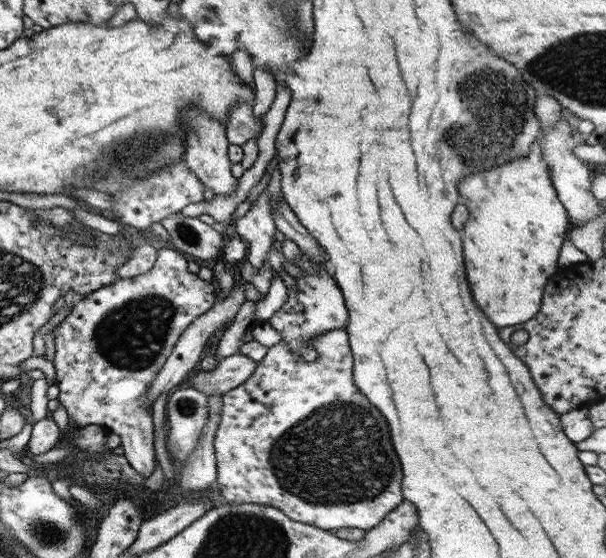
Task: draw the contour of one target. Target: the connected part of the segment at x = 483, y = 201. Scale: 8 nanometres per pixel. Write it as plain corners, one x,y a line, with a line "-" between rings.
542,156
537,159
521,157
501,167
469,175
457,185
458,202
467,206
469,215
460,237
467,285
471,287
469,291
477,307
496,328
529,321
539,311
543,287
558,267
557,254
563,240
567,239
572,223
557,199
549,174
549,167

